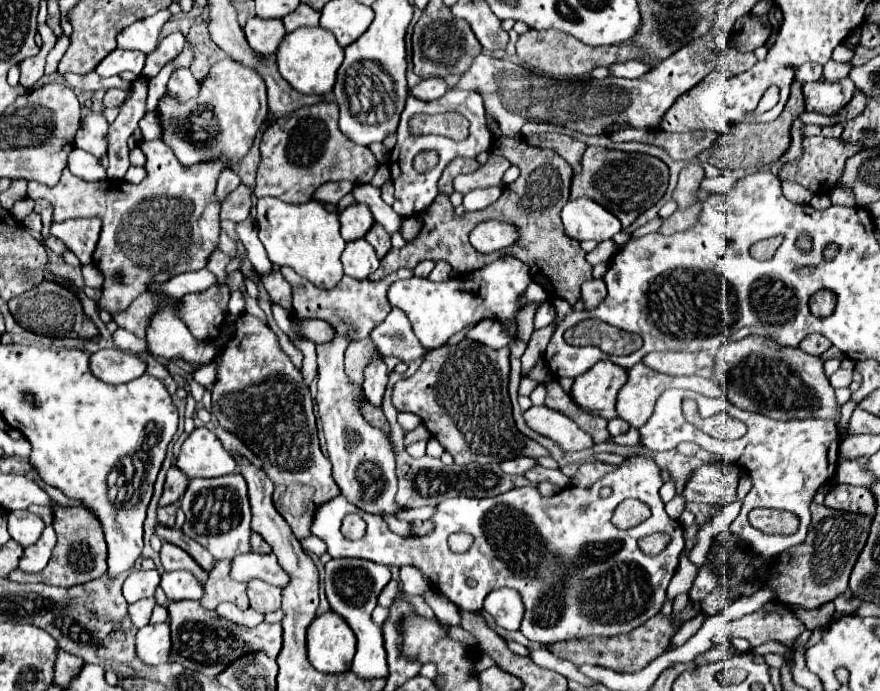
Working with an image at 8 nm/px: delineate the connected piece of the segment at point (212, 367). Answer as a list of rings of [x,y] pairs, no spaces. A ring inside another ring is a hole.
[[[211,362],[211,364],[205,364],[205,366],[201,366],[199,370],[195,370],[195,372],[193,372],[193,378],[195,378],[201,386],[209,386],[211,382],[215,382],[217,370],[219,370],[219,364]]]

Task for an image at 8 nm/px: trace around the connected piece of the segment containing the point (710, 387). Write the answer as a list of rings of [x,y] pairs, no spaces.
[[[635,364],[631,370],[629,370],[629,380],[627,384],[619,390],[619,396],[617,396],[617,414],[619,418],[623,418],[629,426],[633,428],[641,428],[649,416],[653,414],[653,406],[655,406],[655,400],[657,396],[667,390],[667,388],[685,388],[685,390],[695,390],[703,396],[711,396],[711,398],[725,398],[725,390],[713,382],[713,380],[707,380],[707,378],[699,378],[699,376],[665,376],[665,374],[659,374],[651,368],[647,368],[645,364]]]

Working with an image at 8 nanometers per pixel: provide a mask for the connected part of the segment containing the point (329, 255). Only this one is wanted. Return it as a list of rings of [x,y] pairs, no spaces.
[[[261,198],[257,202],[257,228],[267,256],[277,266],[289,266],[299,276],[323,290],[331,290],[343,278],[341,252],[345,240],[339,234],[339,216],[327,212],[321,202],[309,200],[305,204],[285,204],[277,198]]]

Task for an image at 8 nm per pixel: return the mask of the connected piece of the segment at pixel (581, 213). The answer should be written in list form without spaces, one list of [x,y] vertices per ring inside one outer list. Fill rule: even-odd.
[[[591,198],[569,200],[561,210],[561,219],[565,234],[579,242],[603,242],[621,232],[619,218]]]

